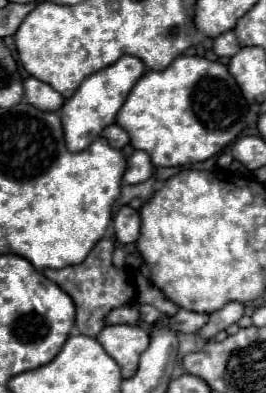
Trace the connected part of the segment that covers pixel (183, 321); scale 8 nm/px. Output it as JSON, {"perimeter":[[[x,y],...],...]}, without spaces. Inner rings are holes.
{"perimeter":[[[179,309],[177,315],[171,321],[175,321],[175,331],[197,333],[209,321],[209,315],[207,313],[195,313],[195,311]]]}

